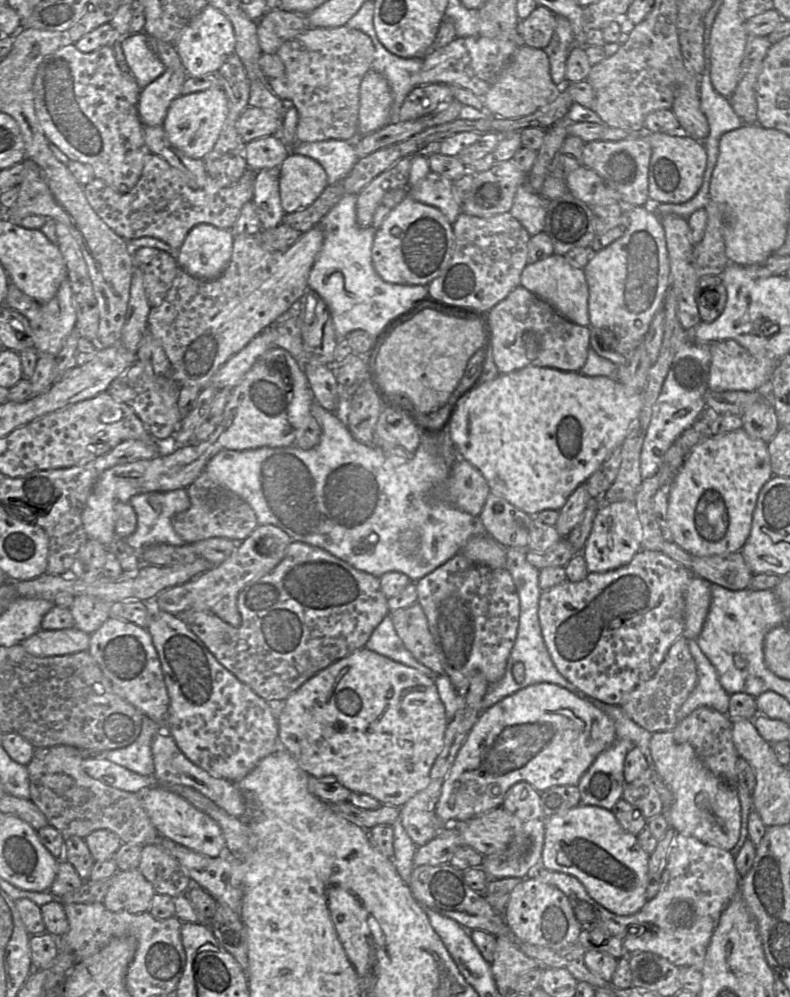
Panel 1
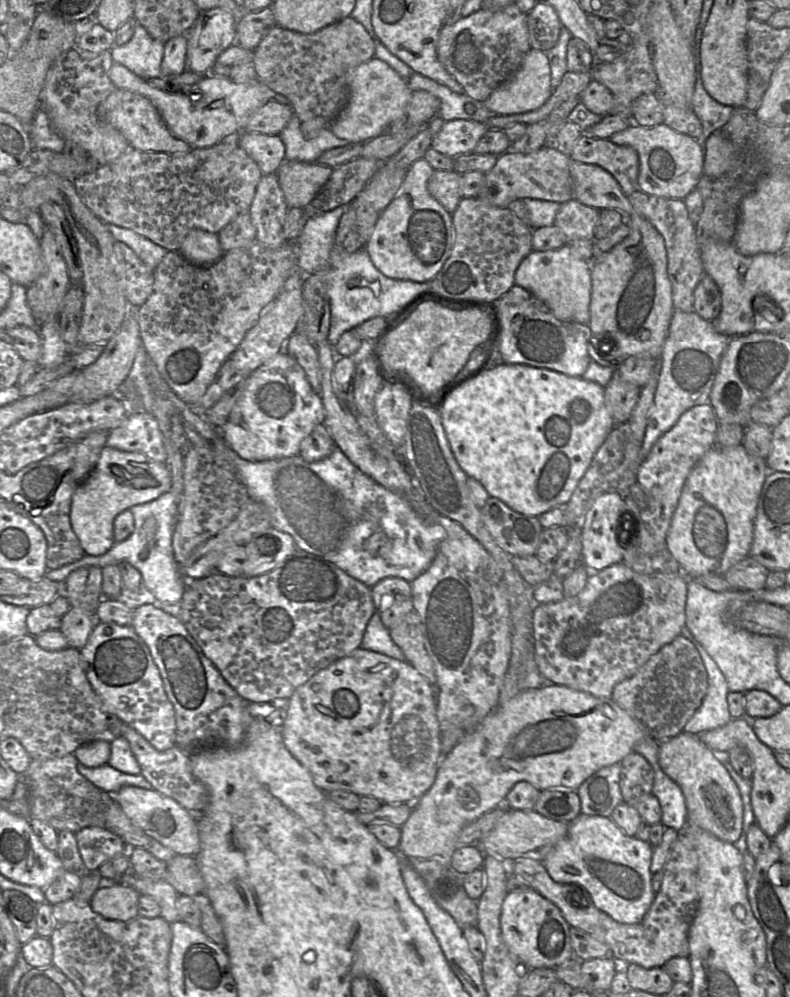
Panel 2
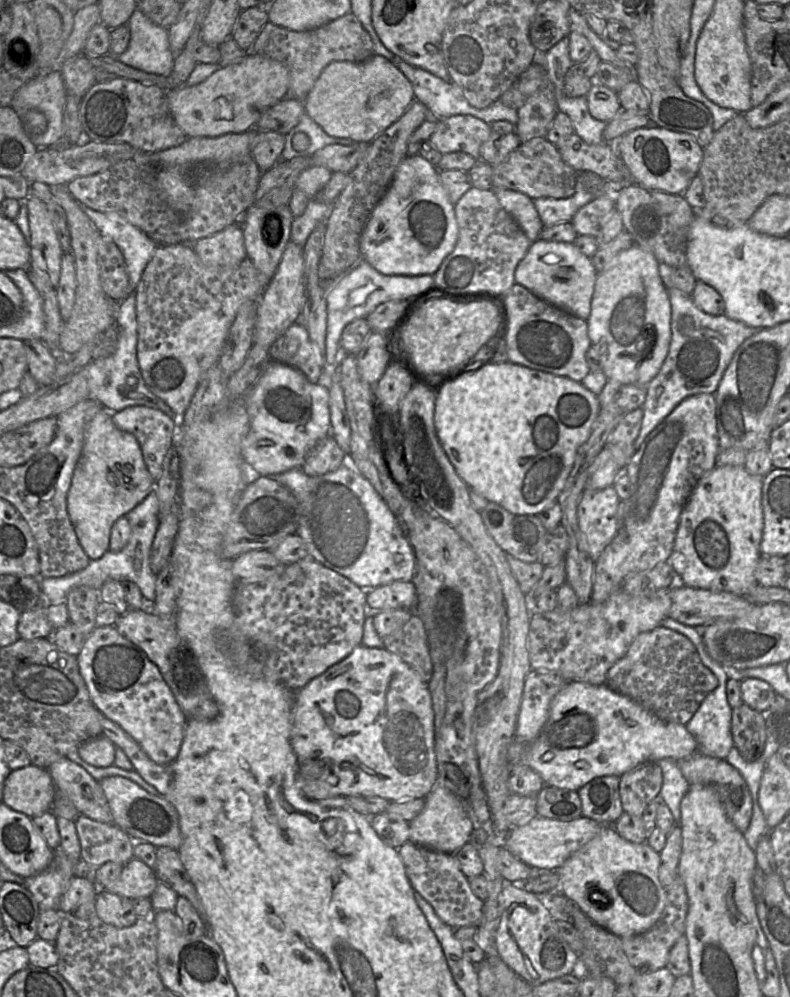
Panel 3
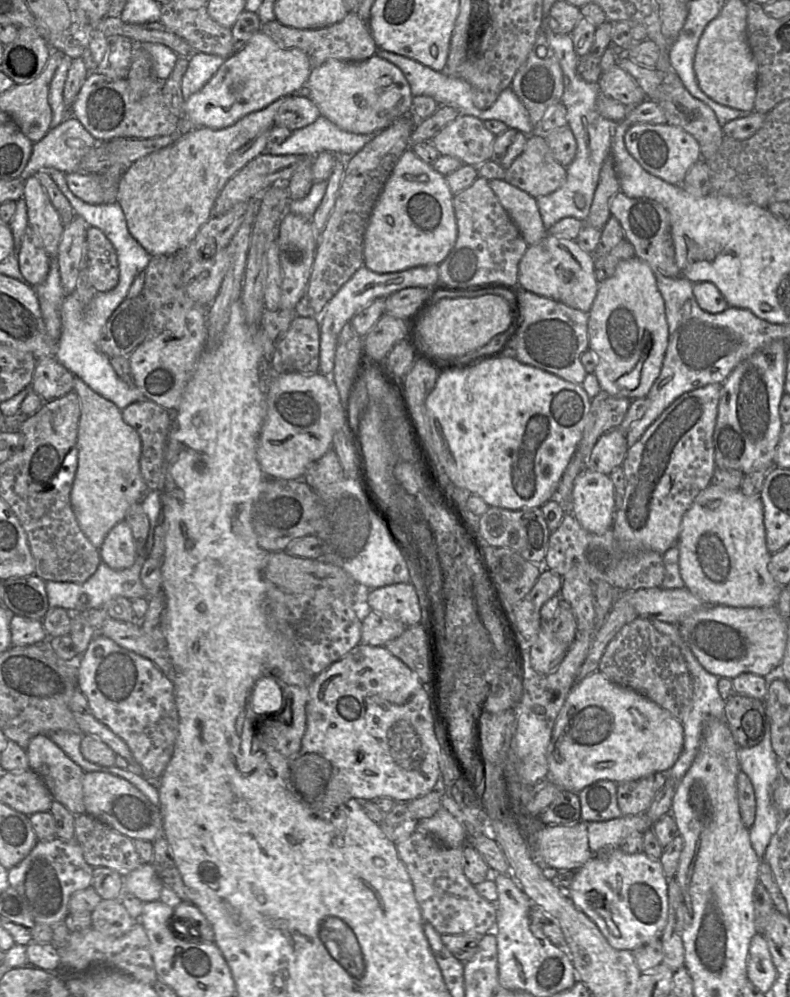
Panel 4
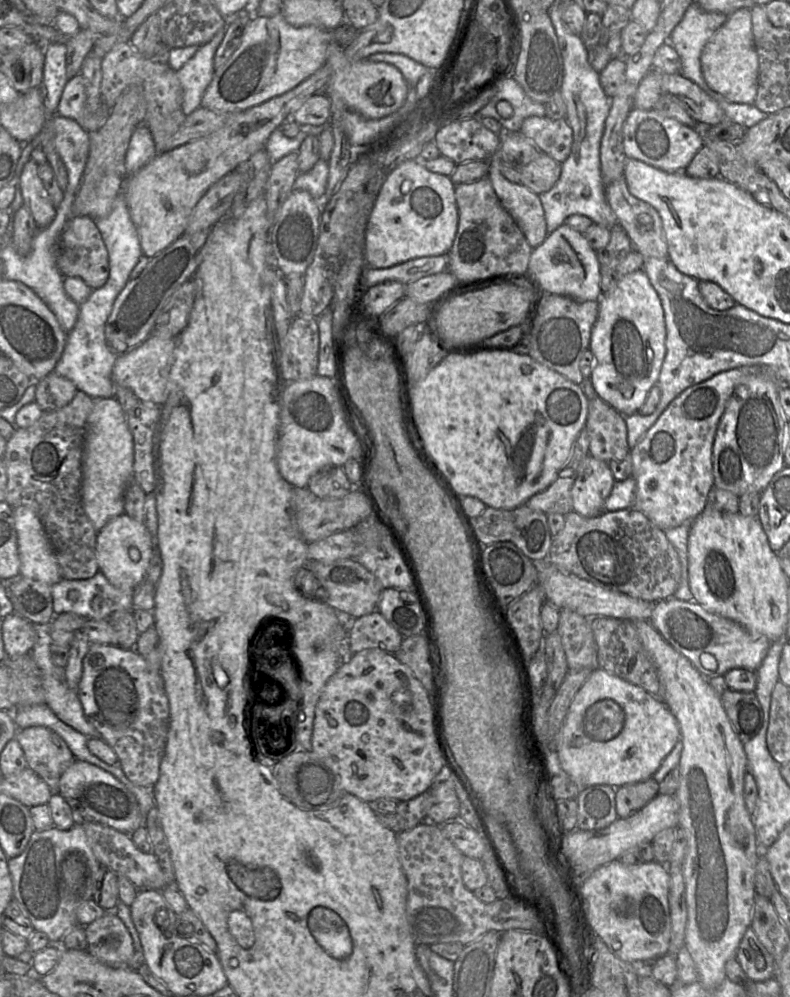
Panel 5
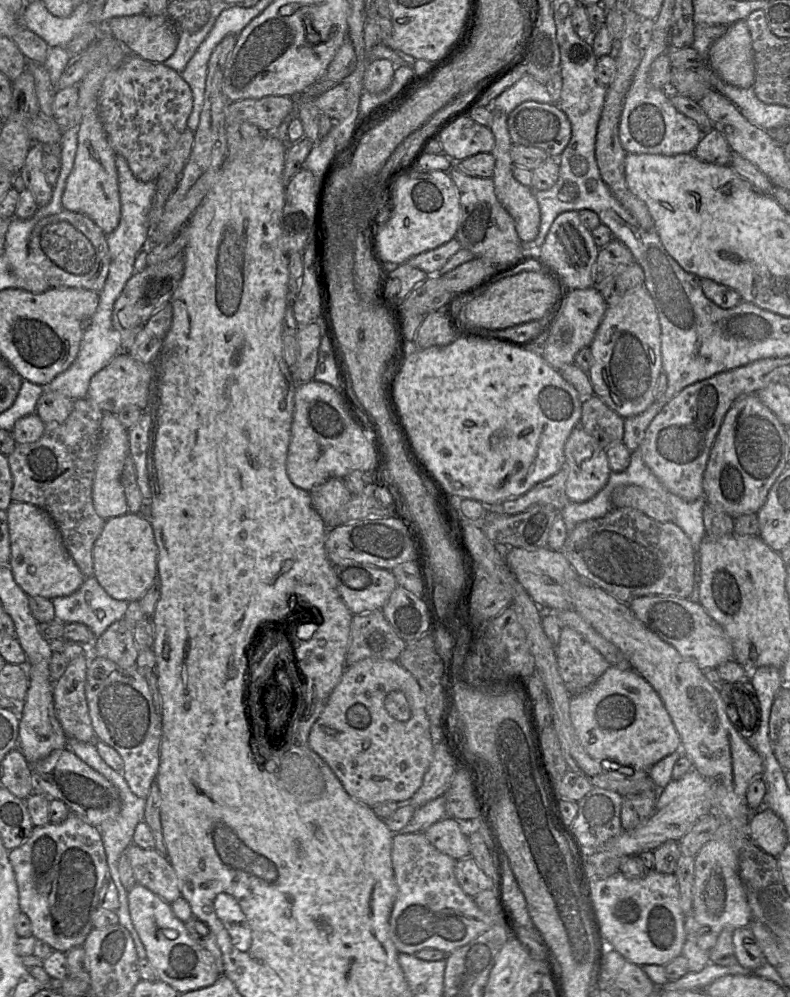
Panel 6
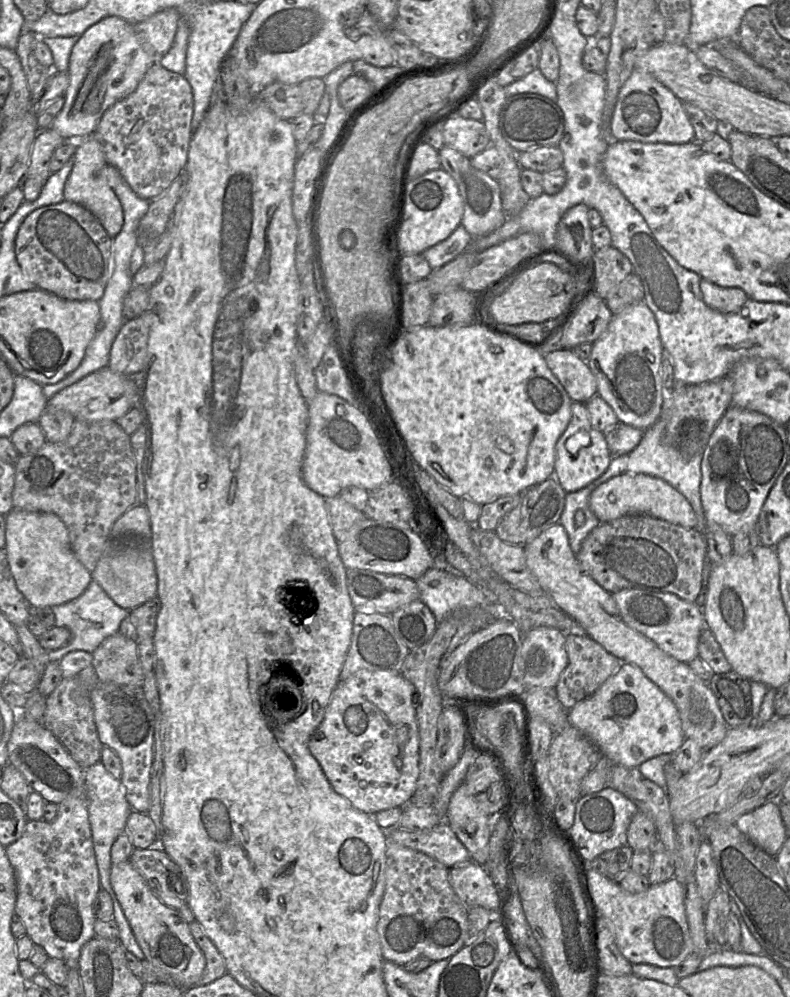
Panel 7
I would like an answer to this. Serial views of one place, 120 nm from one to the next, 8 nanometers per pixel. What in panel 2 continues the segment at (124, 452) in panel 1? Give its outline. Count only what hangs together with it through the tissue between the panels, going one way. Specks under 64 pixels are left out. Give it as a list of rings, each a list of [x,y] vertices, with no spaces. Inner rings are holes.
[[[130,411],[121,426],[108,432],[105,446],[127,452],[140,452],[159,463],[165,463],[167,458],[158,422],[147,411]]]

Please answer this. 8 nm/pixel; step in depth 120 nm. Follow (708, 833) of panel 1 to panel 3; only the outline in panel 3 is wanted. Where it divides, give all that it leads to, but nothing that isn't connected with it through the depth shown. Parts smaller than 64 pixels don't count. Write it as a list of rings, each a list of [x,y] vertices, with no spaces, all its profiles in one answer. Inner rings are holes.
[[[699,752],[678,760],[677,765],[689,785],[705,784],[713,786],[719,794],[729,820],[741,833],[747,830],[752,817],[753,803],[747,783],[736,768],[726,762],[725,759],[705,756]]]

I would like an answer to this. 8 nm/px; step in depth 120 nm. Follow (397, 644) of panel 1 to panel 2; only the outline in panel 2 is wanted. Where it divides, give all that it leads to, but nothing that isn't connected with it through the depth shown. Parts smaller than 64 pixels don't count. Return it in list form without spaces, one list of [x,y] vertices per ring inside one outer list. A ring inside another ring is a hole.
[[[375,612],[371,616],[360,647],[400,661],[406,661],[405,655],[390,637],[390,631],[383,625],[379,612]]]

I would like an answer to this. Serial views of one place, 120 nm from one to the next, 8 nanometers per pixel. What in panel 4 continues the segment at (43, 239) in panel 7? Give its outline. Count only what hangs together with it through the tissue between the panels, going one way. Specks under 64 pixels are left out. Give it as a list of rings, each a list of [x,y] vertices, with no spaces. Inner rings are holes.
[[[93,226],[86,231],[86,269],[90,284],[99,292],[113,289],[119,279],[116,251],[103,234]]]

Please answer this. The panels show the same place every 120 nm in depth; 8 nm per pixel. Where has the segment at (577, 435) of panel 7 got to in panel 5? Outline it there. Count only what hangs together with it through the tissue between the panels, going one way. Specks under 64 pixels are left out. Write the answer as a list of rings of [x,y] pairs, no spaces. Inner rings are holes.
[[[588,454],[578,466],[571,488],[573,511],[589,518],[600,515],[614,482],[608,463]]]

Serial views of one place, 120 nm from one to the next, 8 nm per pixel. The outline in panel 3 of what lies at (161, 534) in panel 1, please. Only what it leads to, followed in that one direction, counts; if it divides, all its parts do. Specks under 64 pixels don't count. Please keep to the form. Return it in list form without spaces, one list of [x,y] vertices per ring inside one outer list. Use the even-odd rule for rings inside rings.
[[[155,488],[126,516],[131,527],[131,534],[128,543],[122,550],[118,552],[108,550],[101,558],[91,560],[88,566],[80,571],[61,577],[40,578],[40,586],[44,596],[42,606],[45,609],[51,604],[66,603],[66,597],[72,588],[88,586],[100,591],[103,584],[108,580],[116,580],[121,583],[125,581],[134,582],[146,599],[155,600],[156,575],[150,568],[152,544],[160,524],[159,500]]]

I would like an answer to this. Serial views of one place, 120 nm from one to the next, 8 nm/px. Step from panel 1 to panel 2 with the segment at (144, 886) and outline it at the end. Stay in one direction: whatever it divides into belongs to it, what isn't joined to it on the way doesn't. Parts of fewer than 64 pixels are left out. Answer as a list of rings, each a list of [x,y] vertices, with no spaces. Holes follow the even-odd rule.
[[[120,883],[97,890],[90,901],[91,908],[108,920],[129,921],[139,916],[140,893]]]

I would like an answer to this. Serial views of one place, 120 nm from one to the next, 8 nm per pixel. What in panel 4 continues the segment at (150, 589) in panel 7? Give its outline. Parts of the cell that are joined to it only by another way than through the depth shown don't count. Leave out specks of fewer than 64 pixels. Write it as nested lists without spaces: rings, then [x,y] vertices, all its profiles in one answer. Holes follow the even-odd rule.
[[[126,520],[117,523],[106,535],[99,549],[101,560],[111,569],[131,567],[138,553],[130,525]]]

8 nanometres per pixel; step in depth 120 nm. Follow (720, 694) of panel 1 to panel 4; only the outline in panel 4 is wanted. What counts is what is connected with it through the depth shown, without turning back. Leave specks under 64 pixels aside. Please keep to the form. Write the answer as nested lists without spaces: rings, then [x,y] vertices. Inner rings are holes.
[[[653,620],[653,626],[661,633],[667,635],[672,642],[680,649],[688,670],[693,679],[693,698],[692,698],[692,709],[687,717],[682,720],[682,726],[684,729],[684,744],[682,752],[673,765],[673,767],[665,772],[667,774],[667,781],[680,781],[686,772],[691,767],[693,761],[695,760],[702,738],[702,732],[704,724],[710,717],[715,717],[719,719],[725,719],[725,700],[721,697],[718,690],[719,677],[707,672],[704,667],[695,658],[690,648],[687,646],[685,641],[682,639],[678,625],[671,624],[667,622],[662,622],[660,620]]]

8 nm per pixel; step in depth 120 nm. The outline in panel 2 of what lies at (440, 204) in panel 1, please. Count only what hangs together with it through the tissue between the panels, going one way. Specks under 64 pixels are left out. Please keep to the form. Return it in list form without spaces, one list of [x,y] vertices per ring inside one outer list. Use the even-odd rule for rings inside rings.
[[[433,171],[428,180],[429,194],[436,199],[445,210],[453,214],[462,199],[461,174],[456,171]]]

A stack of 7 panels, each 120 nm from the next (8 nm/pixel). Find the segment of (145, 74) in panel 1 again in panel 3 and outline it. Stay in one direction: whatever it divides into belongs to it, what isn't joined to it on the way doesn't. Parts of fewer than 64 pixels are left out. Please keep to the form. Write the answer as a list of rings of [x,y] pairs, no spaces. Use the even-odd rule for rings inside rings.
[[[135,8],[131,14],[127,25],[130,30],[130,40],[127,49],[116,57],[117,60],[147,73],[169,76],[174,65],[174,55],[170,49],[168,29],[156,25],[138,8]]]

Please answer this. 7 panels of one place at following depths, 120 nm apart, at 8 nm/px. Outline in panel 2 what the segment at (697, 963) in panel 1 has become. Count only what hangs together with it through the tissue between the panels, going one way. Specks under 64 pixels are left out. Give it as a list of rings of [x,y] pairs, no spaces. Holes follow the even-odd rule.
[[[680,832],[666,861],[660,890],[655,894],[642,920],[635,924],[619,923],[596,908],[584,887],[555,882],[541,861],[520,858],[509,864],[509,871],[522,877],[531,888],[556,905],[570,926],[579,928],[605,943],[620,965],[637,964],[650,969],[663,967],[673,957],[689,957],[689,931],[699,902],[698,863],[693,842]]]

